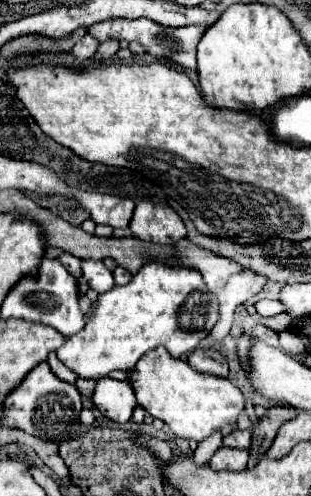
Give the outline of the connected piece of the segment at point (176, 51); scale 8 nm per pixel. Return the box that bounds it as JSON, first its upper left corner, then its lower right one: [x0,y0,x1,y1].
[88,19,205,69]

